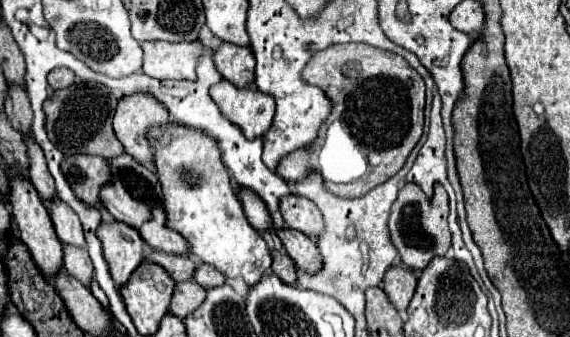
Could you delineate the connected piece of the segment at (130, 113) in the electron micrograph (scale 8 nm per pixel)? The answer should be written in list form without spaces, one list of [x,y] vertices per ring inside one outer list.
[[[135,93],[135,95],[123,97],[119,101],[117,111],[115,111],[115,119],[113,119],[115,135],[121,141],[121,145],[125,147],[125,153],[131,155],[137,163],[141,163],[145,167],[153,167],[153,147],[147,137],[147,133],[153,125],[169,125],[169,111],[161,103],[157,103],[151,95]]]

